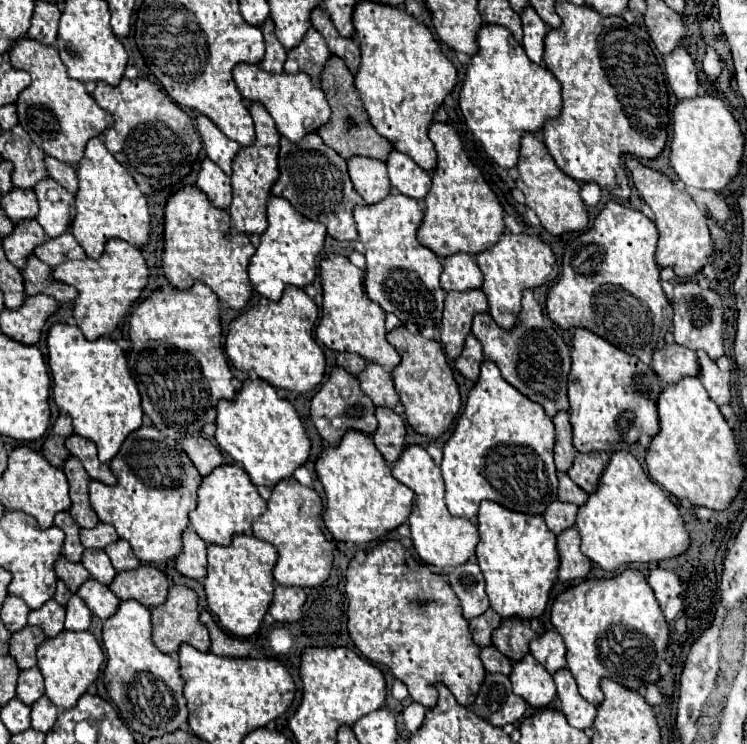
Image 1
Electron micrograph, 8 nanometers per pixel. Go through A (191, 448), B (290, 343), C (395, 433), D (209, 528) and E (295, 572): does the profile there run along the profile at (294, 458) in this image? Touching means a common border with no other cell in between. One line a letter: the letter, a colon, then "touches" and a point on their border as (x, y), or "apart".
A: touches (218, 446)
B: touches (267, 382)
C: apart
D: touches (249, 476)
E: touches (281, 480)

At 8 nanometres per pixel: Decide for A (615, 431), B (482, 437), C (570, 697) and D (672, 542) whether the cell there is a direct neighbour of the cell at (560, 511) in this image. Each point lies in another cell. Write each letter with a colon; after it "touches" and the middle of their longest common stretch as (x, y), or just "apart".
A: apart
B: touches (547, 506)
C: apart
D: touches (575, 515)

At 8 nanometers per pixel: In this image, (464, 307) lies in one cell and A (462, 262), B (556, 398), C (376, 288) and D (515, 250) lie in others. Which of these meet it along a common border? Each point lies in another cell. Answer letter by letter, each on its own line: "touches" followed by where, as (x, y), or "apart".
A: touches (463, 290)
B: touches (473, 317)
C: touches (442, 308)
D: touches (486, 298)

